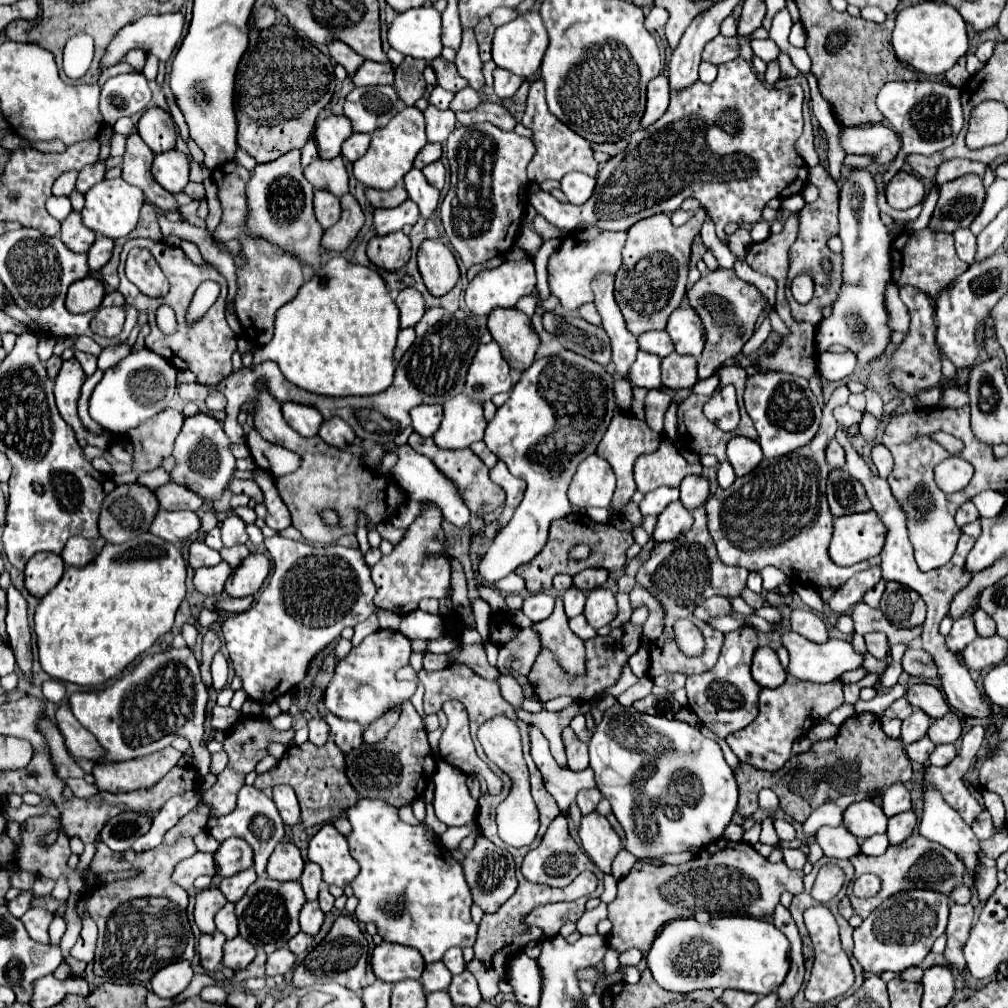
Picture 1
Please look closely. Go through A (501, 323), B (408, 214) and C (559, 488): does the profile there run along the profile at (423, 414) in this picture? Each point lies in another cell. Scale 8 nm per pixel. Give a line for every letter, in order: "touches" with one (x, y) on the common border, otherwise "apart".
A: apart
B: apart
C: apart

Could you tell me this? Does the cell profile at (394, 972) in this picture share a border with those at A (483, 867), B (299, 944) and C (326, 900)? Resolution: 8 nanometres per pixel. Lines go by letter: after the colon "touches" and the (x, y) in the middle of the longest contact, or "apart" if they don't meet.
A: apart
B: apart
C: apart

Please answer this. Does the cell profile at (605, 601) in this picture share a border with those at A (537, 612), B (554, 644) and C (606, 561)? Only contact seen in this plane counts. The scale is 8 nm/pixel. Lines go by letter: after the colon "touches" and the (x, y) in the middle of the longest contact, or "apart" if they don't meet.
A: apart
B: apart
C: apart

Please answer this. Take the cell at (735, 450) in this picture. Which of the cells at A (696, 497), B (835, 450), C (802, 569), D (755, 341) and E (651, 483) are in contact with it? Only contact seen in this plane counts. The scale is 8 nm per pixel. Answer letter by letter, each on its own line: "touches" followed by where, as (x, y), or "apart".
A: apart
B: apart
C: touches (752, 470)
D: apart
E: apart

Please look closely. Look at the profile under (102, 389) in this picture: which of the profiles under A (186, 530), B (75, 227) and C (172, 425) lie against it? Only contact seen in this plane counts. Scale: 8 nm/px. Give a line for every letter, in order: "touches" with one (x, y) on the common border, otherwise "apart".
A: apart
B: apart
C: touches (144, 420)

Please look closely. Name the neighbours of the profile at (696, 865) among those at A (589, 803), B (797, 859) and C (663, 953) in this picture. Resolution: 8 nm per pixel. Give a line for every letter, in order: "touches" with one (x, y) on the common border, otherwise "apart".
A: apart
B: touches (790, 866)
C: touches (665, 925)

